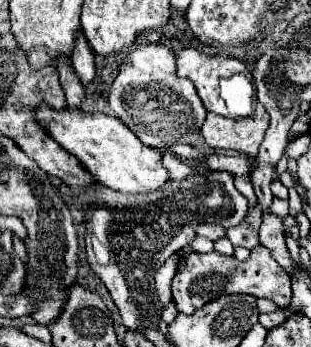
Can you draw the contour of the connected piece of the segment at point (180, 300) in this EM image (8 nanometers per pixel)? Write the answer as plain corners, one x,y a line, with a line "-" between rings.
257,245
247,261
237,261
235,257
225,257
215,251
183,255
177,265
177,273
171,281
171,293
177,311
185,315
191,315
197,309
201,309
205,303
229,293
243,293
243,295
247,293
247,295
271,299
277,303
279,309
287,309
287,303
291,303
291,295
293,295
291,277
283,271
283,267
277,265
269,249
263,245

